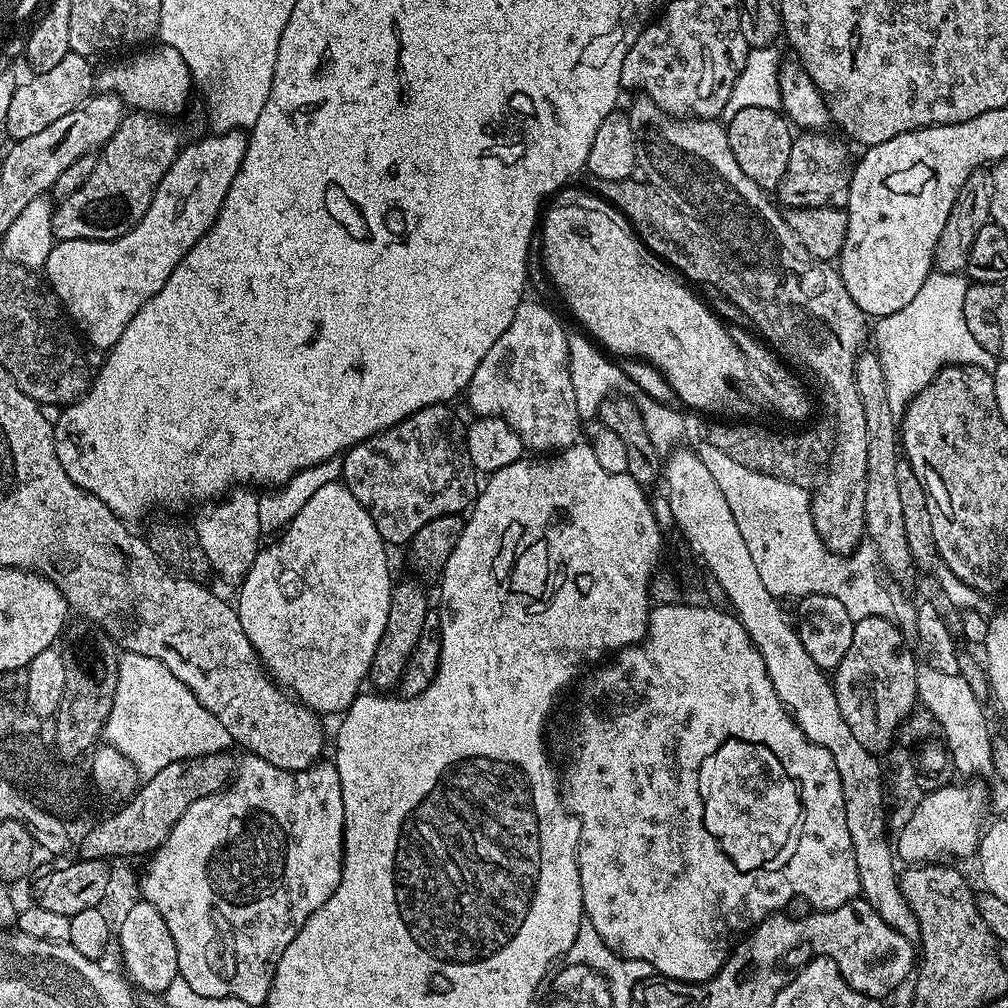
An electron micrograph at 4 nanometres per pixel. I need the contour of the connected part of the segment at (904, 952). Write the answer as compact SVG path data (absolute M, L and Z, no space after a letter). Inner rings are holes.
M863 898L851 900L834 909L816 910L816 928L812 928L816 936L812 936L812 944L820 948L820 956L827 956L836 966L843 980L854 990L866 994L868 997L883 999L907 976L914 968L914 948L911 941L888 923L883 922L881 916Z

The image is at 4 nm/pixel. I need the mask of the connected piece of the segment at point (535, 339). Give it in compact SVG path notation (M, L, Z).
M525 299L516 307L510 326L490 346L486 358L478 362L478 370L474 370L472 380L466 387L468 404L477 417L499 416L512 427L525 449L536 454L552 454L557 450L571 448L581 439L580 424L582 418L578 414L578 401L574 396L574 382L570 382L570 366L568 365L568 337L560 320L544 304L535 304Z

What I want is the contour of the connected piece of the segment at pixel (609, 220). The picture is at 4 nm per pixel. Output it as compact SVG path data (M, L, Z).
M568 186L557 192L543 213L542 228L548 231L544 236L544 268L548 271L548 276L552 279L553 286L564 295L564 300L568 303L568 308L572 311L573 318L585 328L581 329L601 349L607 350L613 357L635 358L652 364L672 388L675 399L680 399L688 408L696 408L697 413L704 414L706 409L712 408L712 392L720 392L720 396L728 396L728 400L732 400L732 404L736 404L736 372L740 372L740 368L747 368L747 359L743 350L736 345L735 338L724 329L723 322L691 292L693 289L669 265L665 264L660 257L653 256L645 248L640 237L637 236L632 229L632 225L629 224L628 219L614 205L609 204L607 200L603 200L595 191L583 192L580 188L572 187Z

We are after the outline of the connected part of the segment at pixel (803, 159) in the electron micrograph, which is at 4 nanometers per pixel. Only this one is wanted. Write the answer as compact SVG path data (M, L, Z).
M804 130L799 133L793 139L792 142L792 149L790 150L790 162L788 163L788 170L784 175L784 180L780 183L778 189L778 195L781 196L782 199L788 203L787 207L789 209L794 208L838 208L843 209L845 205L848 203L848 187L850 186L850 182L852 181L852 169L854 167L853 161L850 159L848 161L848 152L846 149L843 148L842 145L839 144L836 140L831 140L830 137L824 136L828 134L821 134L819 131L816 130Z

